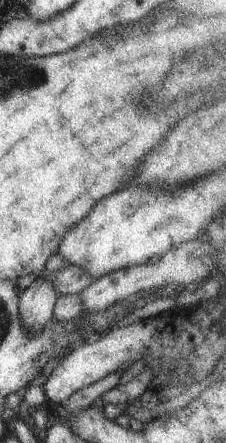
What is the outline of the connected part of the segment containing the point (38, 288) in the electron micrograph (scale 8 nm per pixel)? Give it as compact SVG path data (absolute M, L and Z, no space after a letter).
M35 279L19 296L19 315L29 333L40 332L52 322L59 294L52 281Z

